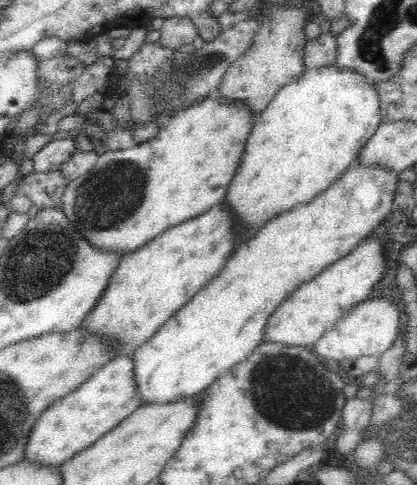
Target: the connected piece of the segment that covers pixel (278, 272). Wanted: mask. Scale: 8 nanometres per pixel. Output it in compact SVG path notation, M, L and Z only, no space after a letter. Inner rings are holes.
M354 164L345 170L345 173L340 176L339 180L329 189L324 190L319 197L316 197L308 204L297 206L295 209L289 210L287 213L279 214L278 217L268 221L254 236L251 236L244 245L240 245L235 249L232 257L227 260L226 265L221 268L218 275L212 278L203 289L198 290L198 293L186 304L180 308L168 322L156 332L155 336L144 345L140 345L138 349L132 354L132 377L134 377L134 385L136 385L137 394L140 394L141 406L152 406L152 404L174 404L186 398L194 398L202 394L220 375L223 375L230 370L235 364L242 362L252 351L262 343L262 334L264 333L265 325L268 323L270 316L276 310L276 307L286 299L300 284L315 278L324 268L330 266L340 258L347 256L350 251L358 246L360 241L368 237L368 232L372 228L376 228L380 224L380 220L390 212L392 209L392 200L396 192L398 183L398 173L394 171L387 171L380 167L374 166L360 166Z

